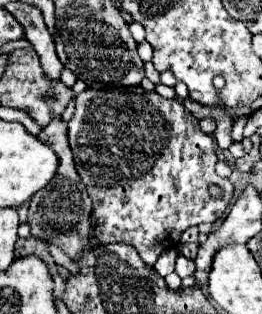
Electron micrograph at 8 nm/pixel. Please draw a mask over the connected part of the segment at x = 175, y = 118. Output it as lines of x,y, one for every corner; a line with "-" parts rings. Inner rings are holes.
140,85
138,87
132,87
132,89
86,89
82,93
76,95
74,99
76,103
76,111
74,111
74,117
70,119
68,123
68,129
70,129
70,147
72,147
72,153
74,153
74,163
76,163
76,171
80,173
82,181
86,183
86,191
94,203
94,209
92,209
92,217
96,219
96,225
94,225
94,235
96,239
106,245
106,243
128,243
132,247
136,247
136,251
140,253
140,257
144,259
146,265
154,265
158,255
162,251
168,251
168,249
176,249
178,243
180,243
180,235
192,227
192,225
200,225
204,221
208,223
214,223
216,219
220,219
226,211
226,207
230,205
230,199
232,199
232,183
230,179
224,179
224,177
218,177
216,171
214,171
214,165
218,161
216,153
214,153
214,137
204,133
200,127
198,127
198,119
176,99
164,99
160,97
156,91
144,91
-
208,185
220,185
224,189
224,197
222,199
210,199
208,195

